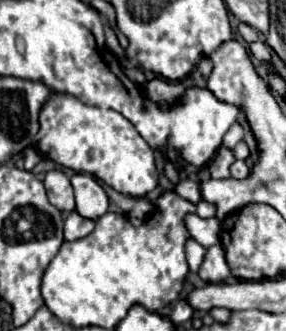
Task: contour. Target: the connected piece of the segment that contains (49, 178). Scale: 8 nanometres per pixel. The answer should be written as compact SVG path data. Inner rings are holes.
M51 170L45 176L45 190L49 202L59 208L71 212L75 208L75 198L73 198L73 188L69 184L69 178L61 170Z

